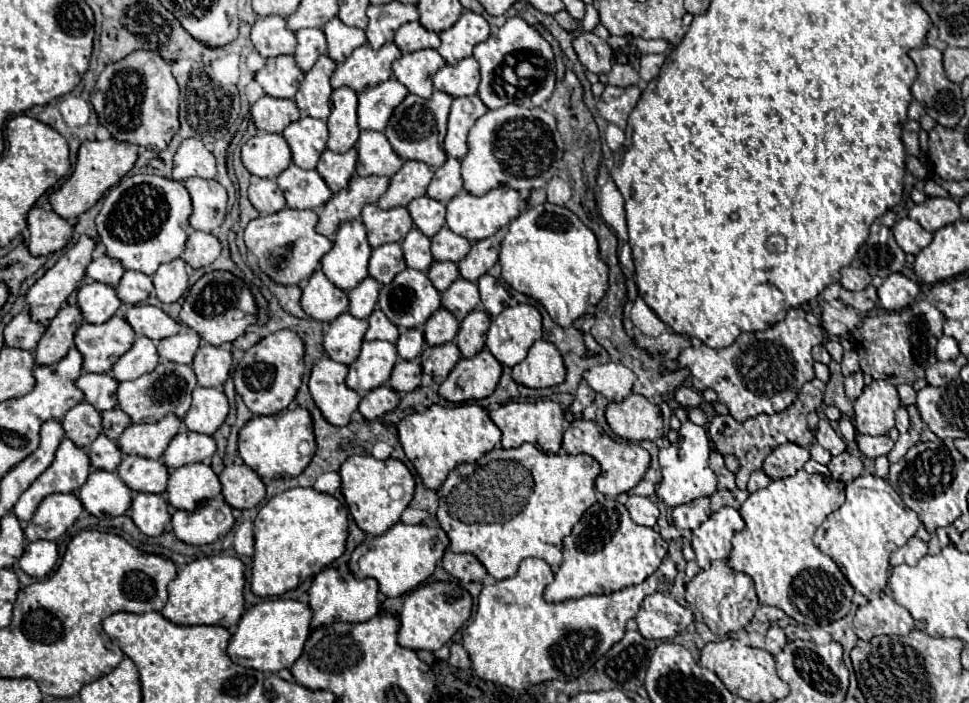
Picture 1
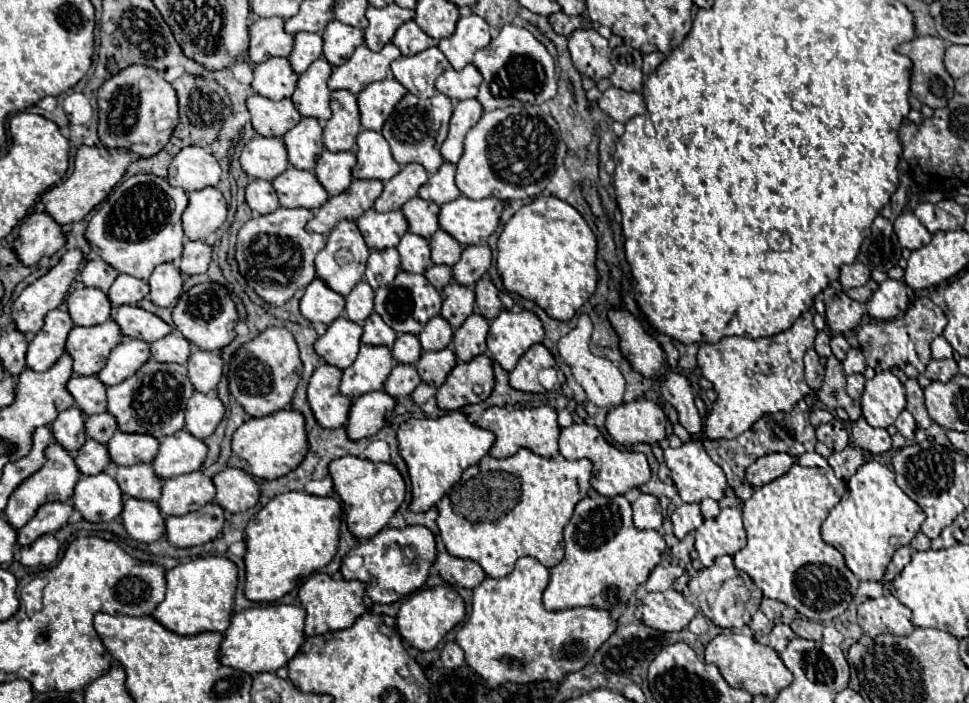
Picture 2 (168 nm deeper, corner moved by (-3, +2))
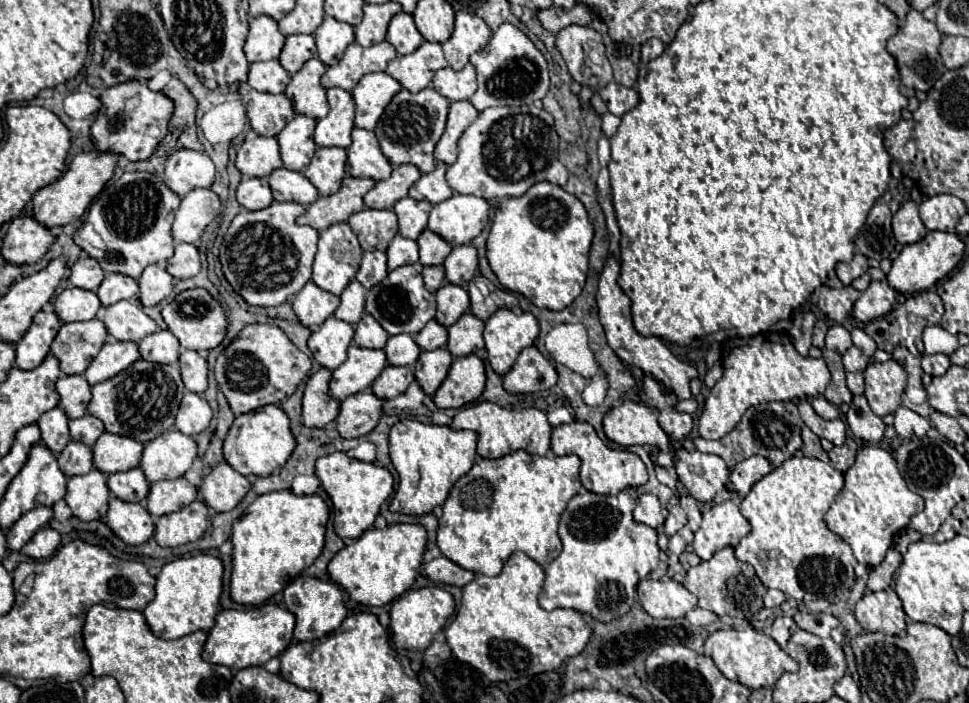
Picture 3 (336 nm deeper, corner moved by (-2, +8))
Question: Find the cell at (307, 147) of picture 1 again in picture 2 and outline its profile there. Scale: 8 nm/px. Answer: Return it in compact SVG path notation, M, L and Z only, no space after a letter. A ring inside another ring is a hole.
M304 117L282 139L284 139L284 145L288 149L290 165L296 169L312 171L316 165L316 159L324 151L320 123L312 117Z

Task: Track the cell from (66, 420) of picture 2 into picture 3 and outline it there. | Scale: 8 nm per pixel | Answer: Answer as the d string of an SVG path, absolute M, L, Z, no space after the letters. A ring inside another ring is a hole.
M55 407L51 411L47 411L39 421L37 421L39 429L41 429L41 439L43 443L53 451L53 453L61 453L67 443L71 441L71 433L69 433L69 417L67 413L63 413L63 409Z

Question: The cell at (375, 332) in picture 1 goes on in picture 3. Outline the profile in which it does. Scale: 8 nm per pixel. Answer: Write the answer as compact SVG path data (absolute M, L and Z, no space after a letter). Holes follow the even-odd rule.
M369 313L363 315L363 319L357 323L355 327L355 337L353 341L359 347L367 347L367 349L383 349L385 343L389 339L389 333L375 321L375 317L371 317Z

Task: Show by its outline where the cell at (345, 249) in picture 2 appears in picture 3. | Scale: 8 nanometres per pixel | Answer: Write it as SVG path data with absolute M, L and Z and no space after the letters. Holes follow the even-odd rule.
M347 223L331 225L319 233L319 249L313 263L313 283L341 295L359 271L363 249Z

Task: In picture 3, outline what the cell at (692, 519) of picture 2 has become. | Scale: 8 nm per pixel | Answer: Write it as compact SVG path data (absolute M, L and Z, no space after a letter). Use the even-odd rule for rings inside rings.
M681 505L671 507L669 509L669 517L665 519L665 525L663 525L665 535L669 535L669 537L675 535L685 523L687 523L687 513L683 513L683 507Z

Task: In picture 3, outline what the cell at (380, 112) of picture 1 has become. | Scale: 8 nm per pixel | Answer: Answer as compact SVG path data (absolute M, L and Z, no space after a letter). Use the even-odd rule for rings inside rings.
M369 73L353 89L353 101L357 107L355 127L375 129L383 109L389 105L391 97L399 93L401 85L387 73Z

